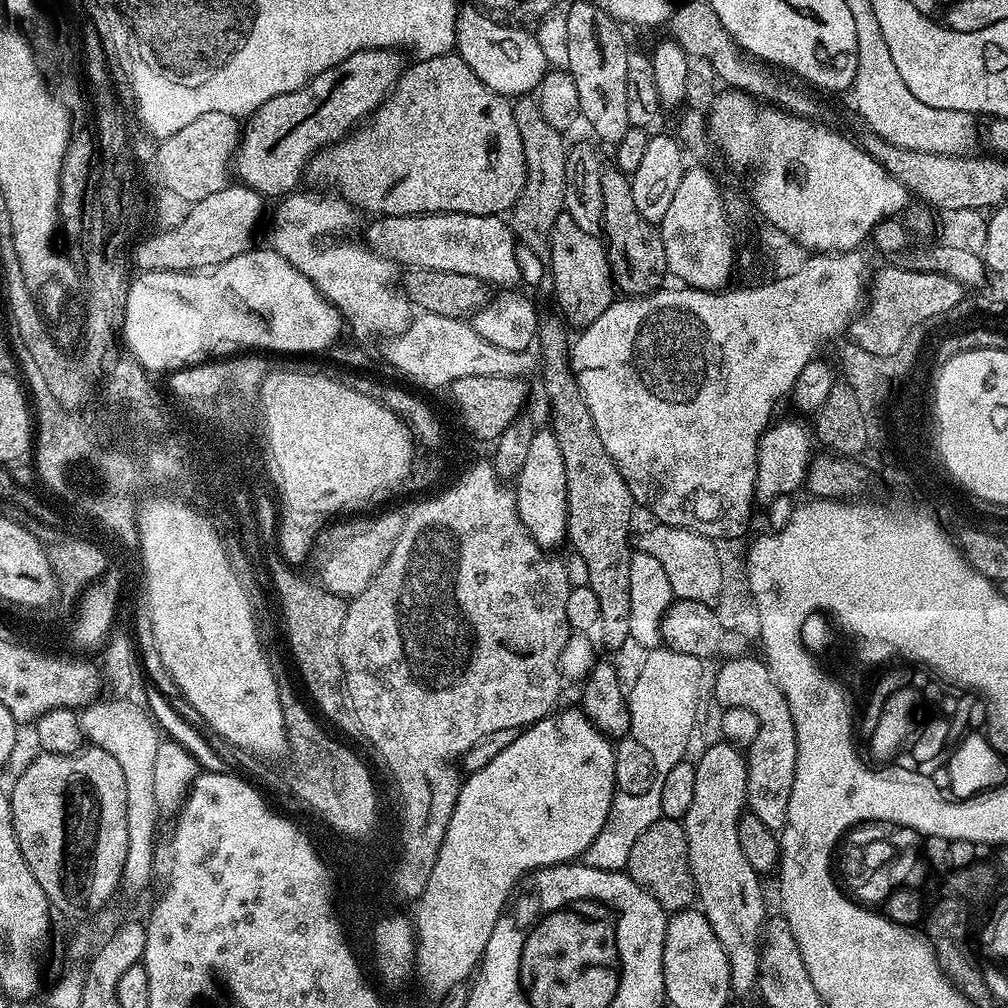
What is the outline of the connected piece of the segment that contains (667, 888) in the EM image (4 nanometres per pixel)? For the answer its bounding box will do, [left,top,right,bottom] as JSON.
[626,818,697,913]

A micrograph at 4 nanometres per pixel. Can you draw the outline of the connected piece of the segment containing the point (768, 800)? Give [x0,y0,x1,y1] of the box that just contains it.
[716,654,796,830]

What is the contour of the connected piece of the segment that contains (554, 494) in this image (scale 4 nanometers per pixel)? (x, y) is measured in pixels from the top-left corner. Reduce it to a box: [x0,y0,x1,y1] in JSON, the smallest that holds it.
[514,427,568,549]

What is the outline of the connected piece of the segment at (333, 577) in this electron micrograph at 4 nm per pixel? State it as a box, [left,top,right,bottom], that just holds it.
[314,512,404,598]

